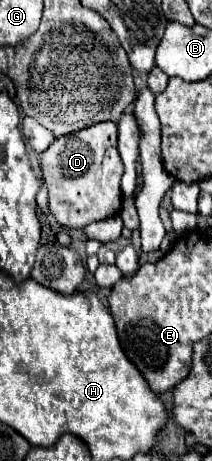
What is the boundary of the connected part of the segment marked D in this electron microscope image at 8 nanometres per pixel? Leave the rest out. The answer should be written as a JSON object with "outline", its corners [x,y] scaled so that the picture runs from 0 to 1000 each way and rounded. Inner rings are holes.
{"outline":[[[458,267],[382,284],[344,284],[325,293],[269,297],[222,328],[193,332],[184,345],[193,384],[231,414],[231,449],[259,475],[307,497],[392,497],[420,484],[486,479],[514,471],[542,471],[571,462],[571,380],[580,380],[580,354],[552,336],[552,271],[542,267]]]}

